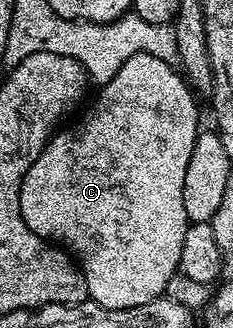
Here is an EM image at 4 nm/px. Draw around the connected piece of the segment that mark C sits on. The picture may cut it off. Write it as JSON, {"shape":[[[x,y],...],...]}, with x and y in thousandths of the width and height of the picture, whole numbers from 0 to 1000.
{"shape":[[[588,165],[532,183],[515,220],[498,220],[481,244],[433,253],[425,274],[438,277],[425,280],[403,326],[339,366],[335,387],[322,396],[253,393],[172,463],[155,500],[120,512],[103,537],[103,561],[86,573],[86,646],[103,659],[103,683],[120,683],[120,695],[137,695],[155,720],[197,729],[219,744],[262,744],[283,756],[318,750],[313,771],[343,802],[382,918],[468,945],[545,945],[700,905],[712,893],[712,869],[738,854],[747,835],[768,832],[773,765],[815,686],[803,646],[790,643],[790,524],[807,524],[807,488],[824,476],[824,451],[858,405],[850,323],[833,314],[837,277],[820,274],[815,253],[794,235],[734,192],[648,165]]]}

